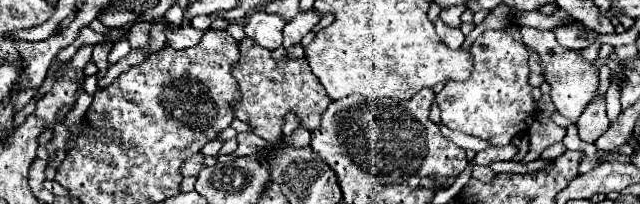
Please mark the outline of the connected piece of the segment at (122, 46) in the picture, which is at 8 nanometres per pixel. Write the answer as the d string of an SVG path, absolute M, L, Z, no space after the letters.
M123 32L122 39L120 39L117 44L113 44L113 48L111 48L111 52L109 52L109 64L115 64L117 60L125 58L125 56L131 52L131 46L129 46L129 42L127 42L126 35L127 32Z

